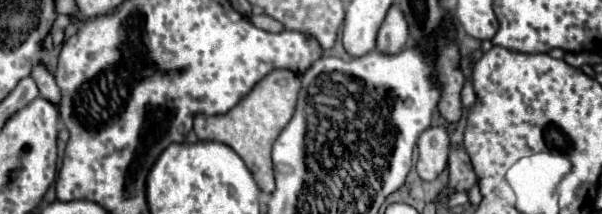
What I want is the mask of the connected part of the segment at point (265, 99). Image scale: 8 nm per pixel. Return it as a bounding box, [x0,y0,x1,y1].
[194,69,300,193]

